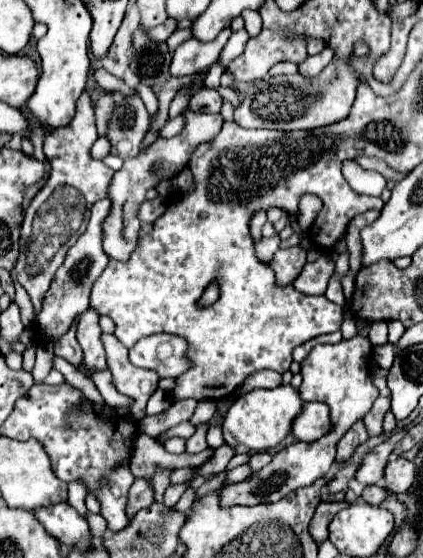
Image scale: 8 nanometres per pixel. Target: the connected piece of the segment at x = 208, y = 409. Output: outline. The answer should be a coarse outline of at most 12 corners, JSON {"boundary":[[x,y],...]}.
{"boundary":[[218,401],[198,402],[190,423],[208,422],[216,413]]}

